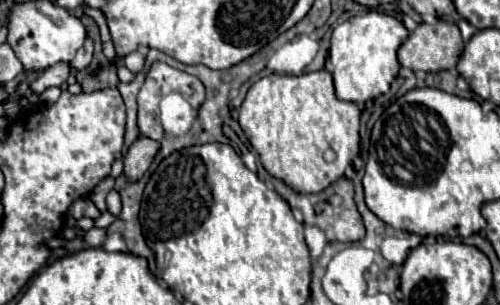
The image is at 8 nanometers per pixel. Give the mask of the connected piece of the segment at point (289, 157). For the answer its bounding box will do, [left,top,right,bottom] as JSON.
[238,69,360,193]

